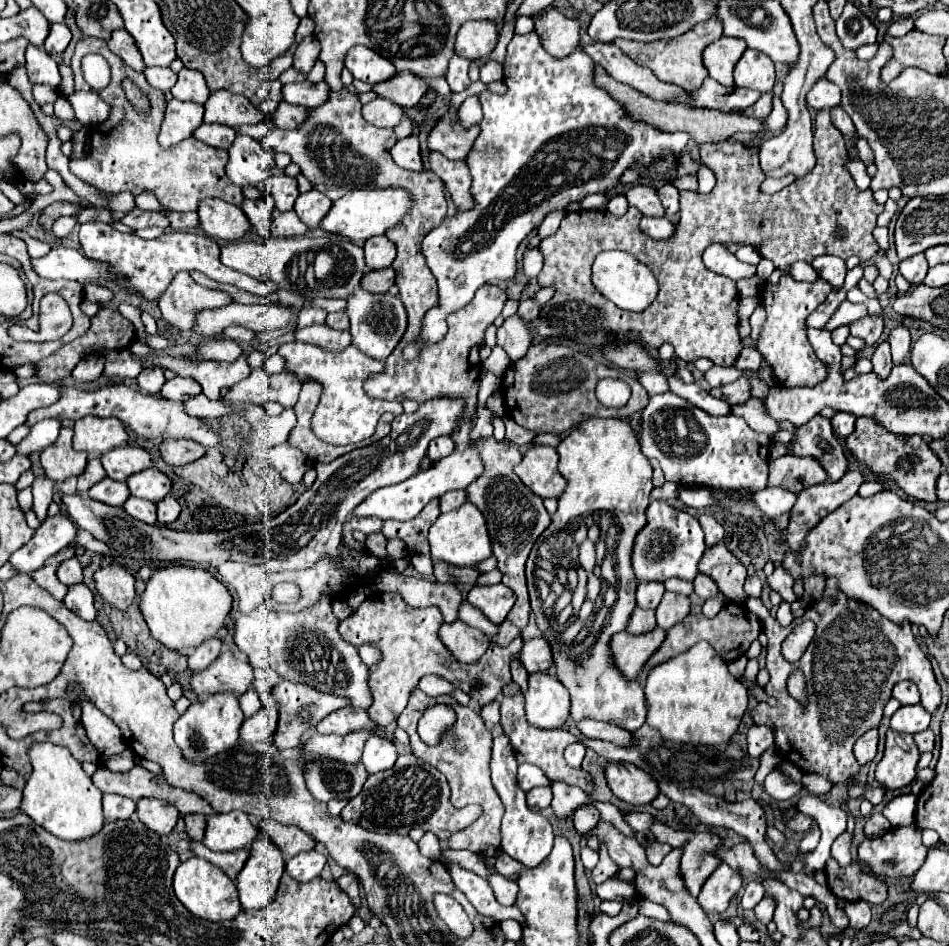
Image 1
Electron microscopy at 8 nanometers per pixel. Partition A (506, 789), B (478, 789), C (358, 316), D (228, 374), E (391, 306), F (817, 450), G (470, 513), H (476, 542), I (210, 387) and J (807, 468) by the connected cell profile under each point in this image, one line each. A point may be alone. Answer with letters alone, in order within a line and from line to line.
A
B
C E
D I
F
G H
J

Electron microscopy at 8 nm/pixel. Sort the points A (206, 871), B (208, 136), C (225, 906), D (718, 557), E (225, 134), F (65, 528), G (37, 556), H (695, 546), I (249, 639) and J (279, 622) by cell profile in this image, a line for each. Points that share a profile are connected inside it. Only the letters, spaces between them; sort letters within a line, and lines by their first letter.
A C
B E
D
F G
H
I J

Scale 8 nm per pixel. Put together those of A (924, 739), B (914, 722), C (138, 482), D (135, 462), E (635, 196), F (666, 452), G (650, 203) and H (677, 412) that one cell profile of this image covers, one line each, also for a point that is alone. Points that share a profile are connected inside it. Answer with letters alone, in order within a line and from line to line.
A
B
C
D
E G
F H

